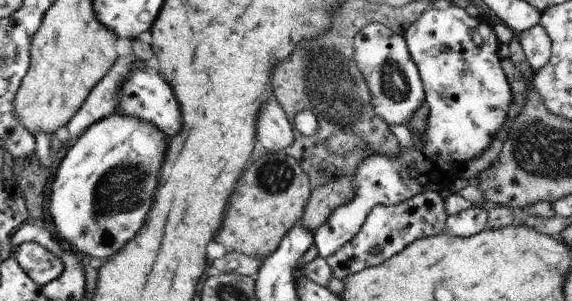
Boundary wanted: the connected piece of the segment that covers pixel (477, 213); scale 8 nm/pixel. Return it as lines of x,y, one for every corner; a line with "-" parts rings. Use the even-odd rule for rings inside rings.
471,206
465,211
450,215
446,221
446,230
455,237
471,237
487,229
488,207

